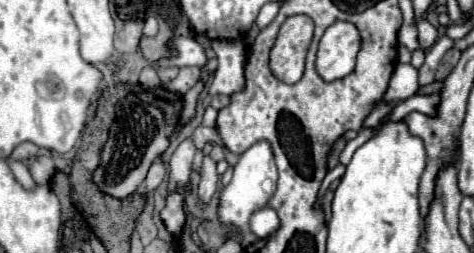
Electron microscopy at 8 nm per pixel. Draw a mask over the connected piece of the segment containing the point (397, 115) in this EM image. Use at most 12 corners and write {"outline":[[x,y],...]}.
{"outline":[[413,95],[395,105],[389,121],[411,111],[433,115],[439,95]]}

